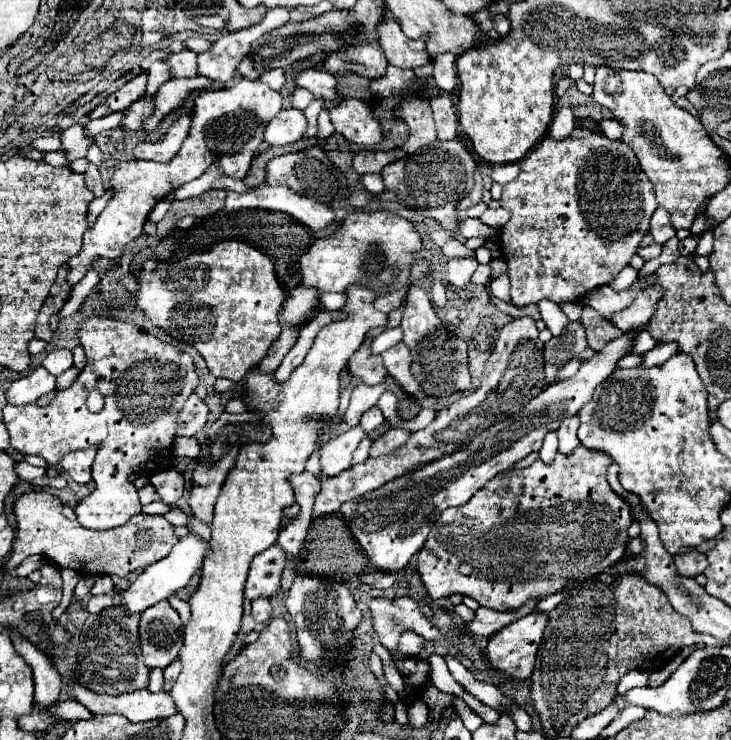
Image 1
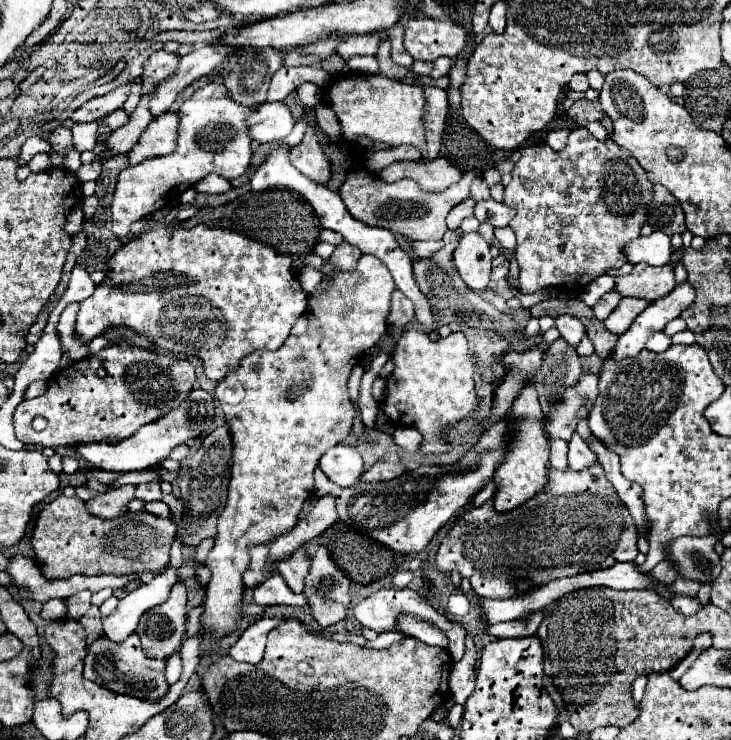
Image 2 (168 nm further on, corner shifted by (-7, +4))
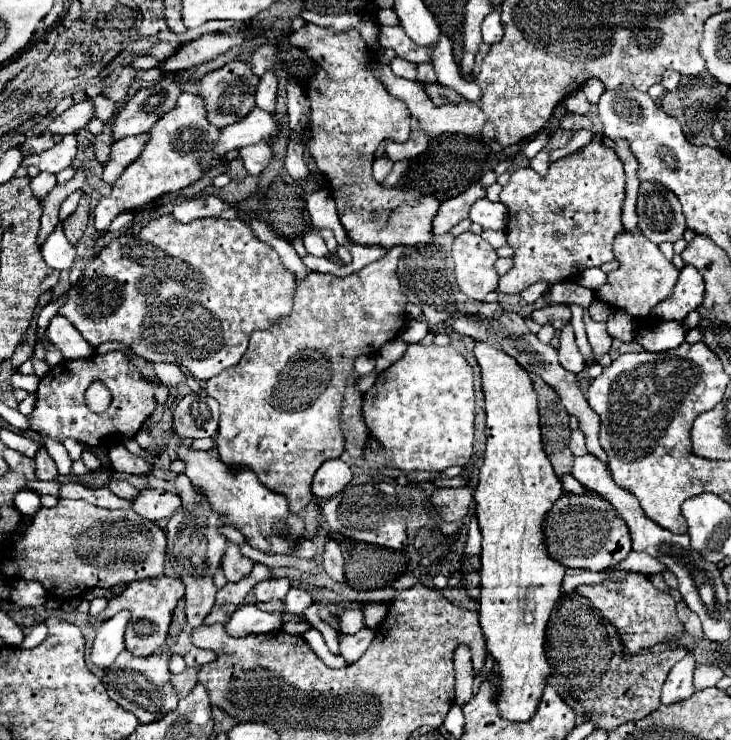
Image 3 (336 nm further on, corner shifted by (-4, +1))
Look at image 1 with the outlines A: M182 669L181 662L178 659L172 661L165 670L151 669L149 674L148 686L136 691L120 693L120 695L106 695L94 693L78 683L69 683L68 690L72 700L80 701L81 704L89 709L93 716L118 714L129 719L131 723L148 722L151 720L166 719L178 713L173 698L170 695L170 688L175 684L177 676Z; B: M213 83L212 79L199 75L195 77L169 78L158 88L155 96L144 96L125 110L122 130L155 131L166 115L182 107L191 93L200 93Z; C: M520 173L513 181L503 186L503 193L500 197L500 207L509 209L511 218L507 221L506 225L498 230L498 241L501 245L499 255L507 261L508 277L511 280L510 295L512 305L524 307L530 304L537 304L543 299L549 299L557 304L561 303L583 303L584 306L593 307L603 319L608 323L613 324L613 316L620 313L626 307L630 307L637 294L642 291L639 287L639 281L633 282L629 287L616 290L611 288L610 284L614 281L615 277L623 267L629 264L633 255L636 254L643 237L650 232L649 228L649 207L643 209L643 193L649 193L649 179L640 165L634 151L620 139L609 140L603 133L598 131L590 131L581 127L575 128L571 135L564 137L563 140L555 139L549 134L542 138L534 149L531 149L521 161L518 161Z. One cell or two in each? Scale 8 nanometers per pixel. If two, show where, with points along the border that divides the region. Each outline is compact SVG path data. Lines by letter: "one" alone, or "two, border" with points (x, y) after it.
A: two, border (164, 670), (163, 686), (160, 690), (152, 691), (145, 688)
B: two, border (154, 96), (153, 113), (143, 123), (142, 129)
C: two, border (609, 285), (602, 284), (595, 288), (582, 300), (583, 302)

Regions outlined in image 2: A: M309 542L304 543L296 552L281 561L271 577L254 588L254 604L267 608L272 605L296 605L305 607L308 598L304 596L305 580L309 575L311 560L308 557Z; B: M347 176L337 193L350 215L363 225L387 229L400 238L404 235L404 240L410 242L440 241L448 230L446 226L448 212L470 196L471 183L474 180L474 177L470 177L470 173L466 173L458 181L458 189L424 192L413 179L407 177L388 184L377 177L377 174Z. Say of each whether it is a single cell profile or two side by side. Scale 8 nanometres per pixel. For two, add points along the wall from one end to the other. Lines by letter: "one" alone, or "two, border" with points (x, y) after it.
A: two, border (274, 570), (279, 573), (294, 592), (302, 594)
B: one

